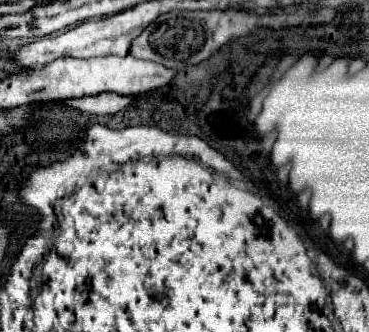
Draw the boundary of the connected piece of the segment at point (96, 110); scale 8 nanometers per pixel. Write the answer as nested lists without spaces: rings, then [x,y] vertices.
[[[101,93],[95,97],[83,97],[83,99],[71,99],[65,101],[67,105],[85,111],[85,113],[93,113],[93,115],[113,115],[121,109],[125,109],[131,103],[131,97],[121,97],[115,93]]]

